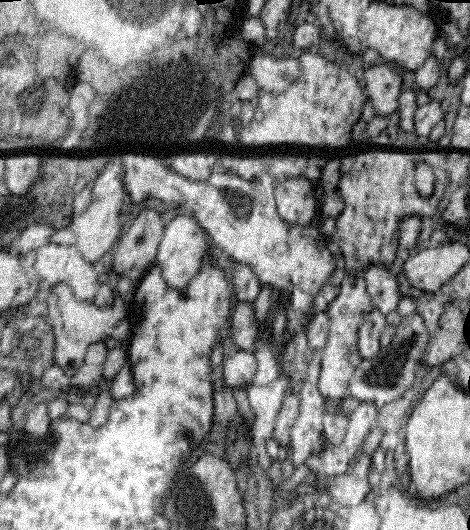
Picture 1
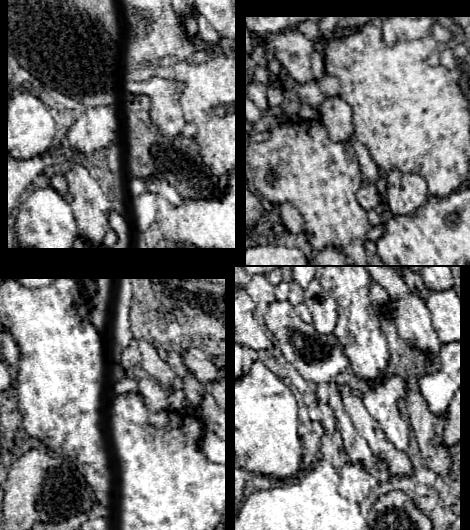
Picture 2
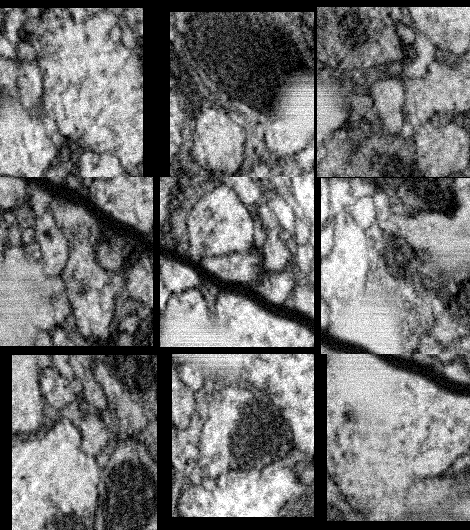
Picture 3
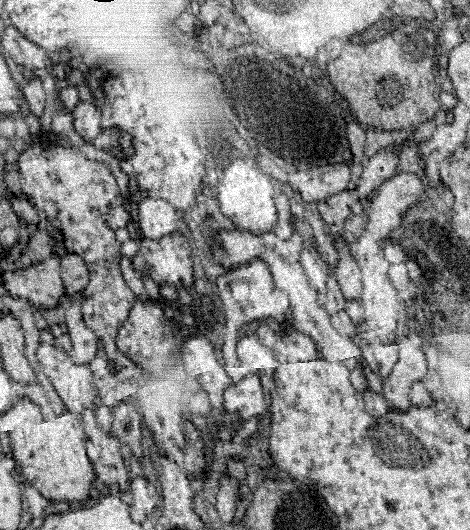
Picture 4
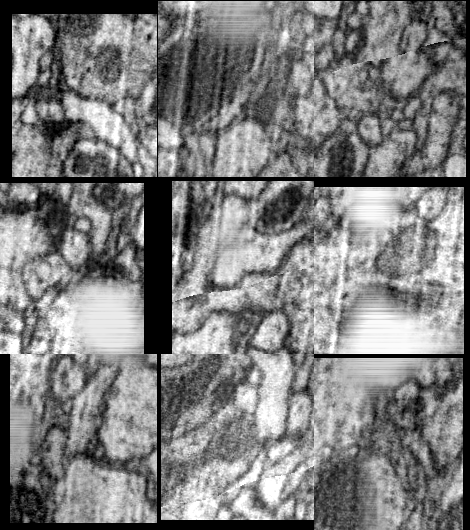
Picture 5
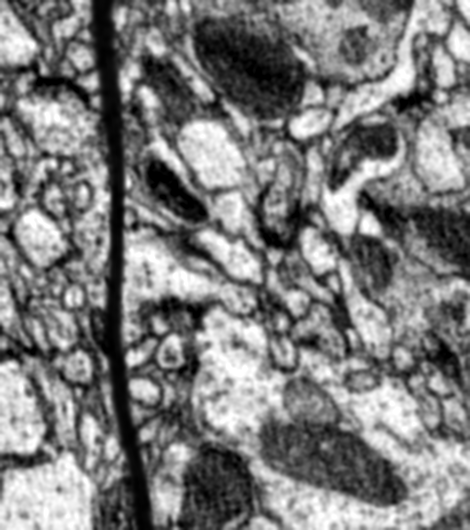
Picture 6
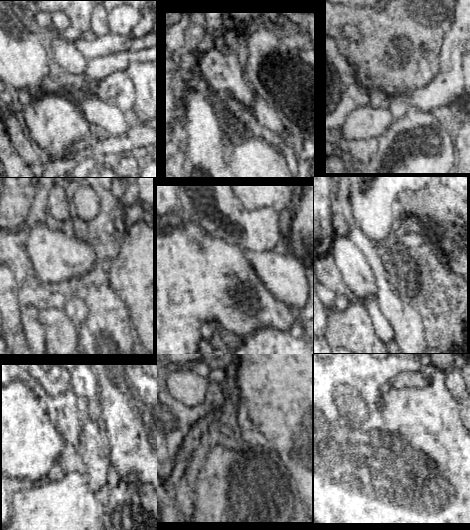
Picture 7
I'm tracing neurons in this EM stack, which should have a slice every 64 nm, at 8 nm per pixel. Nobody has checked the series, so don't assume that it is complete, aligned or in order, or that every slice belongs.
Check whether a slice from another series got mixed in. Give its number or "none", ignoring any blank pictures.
none

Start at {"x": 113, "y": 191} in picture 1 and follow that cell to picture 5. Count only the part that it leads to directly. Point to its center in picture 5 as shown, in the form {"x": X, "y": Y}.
{"x": 300, "y": 404}

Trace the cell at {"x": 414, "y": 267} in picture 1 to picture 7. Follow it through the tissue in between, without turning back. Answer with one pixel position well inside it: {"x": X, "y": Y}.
{"x": 57, "y": 258}

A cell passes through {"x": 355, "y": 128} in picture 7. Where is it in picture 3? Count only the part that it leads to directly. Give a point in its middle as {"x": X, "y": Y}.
{"x": 285, "y": 136}

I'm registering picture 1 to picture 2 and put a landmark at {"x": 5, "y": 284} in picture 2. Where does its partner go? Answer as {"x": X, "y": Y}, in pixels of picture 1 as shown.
{"x": 209, "y": 282}

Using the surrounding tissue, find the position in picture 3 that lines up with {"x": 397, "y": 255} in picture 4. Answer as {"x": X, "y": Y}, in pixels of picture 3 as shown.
{"x": 366, "y": 189}

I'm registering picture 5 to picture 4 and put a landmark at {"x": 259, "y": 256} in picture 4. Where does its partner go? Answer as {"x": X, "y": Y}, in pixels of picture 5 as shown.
{"x": 246, "y": 215}

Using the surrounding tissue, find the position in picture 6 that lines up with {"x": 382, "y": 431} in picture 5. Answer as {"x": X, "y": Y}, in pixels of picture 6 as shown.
{"x": 176, "y": 415}

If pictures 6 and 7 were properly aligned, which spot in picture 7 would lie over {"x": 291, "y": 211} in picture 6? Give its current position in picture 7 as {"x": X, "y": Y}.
{"x": 323, "y": 219}

